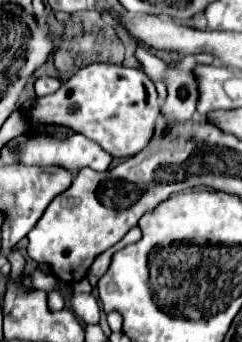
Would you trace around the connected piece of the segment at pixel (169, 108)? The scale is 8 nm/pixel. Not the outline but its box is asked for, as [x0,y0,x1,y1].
[137,44,197,122]

